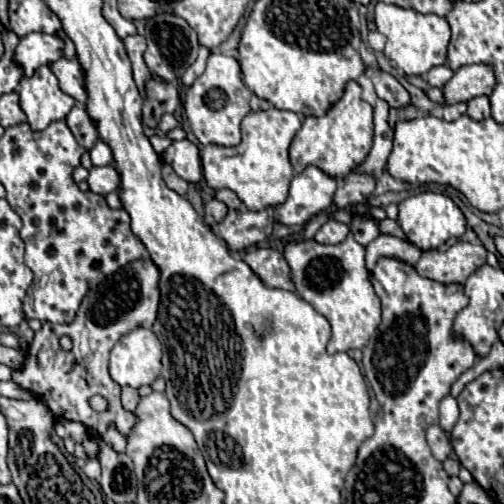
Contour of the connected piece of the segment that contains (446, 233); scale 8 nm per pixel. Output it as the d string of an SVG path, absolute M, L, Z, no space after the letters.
M422 192L416 196L406 198L404 202L398 204L398 224L402 226L404 234L408 240L418 246L420 250L432 250L442 246L450 238L458 238L466 230L466 218L460 212L460 208L444 194L434 194L434 192Z

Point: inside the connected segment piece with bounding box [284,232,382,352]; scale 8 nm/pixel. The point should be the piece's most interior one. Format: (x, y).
(334, 279)

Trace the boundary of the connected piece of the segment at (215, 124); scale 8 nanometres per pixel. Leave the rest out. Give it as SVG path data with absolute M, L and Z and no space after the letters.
M210 54L204 74L188 88L186 100L184 100L186 118L188 118L188 124L190 124L192 132L194 132L194 136L198 138L198 142L202 146L208 146L208 144L236 146L236 144L240 144L240 124L242 124L244 116L250 114L250 106L248 106L250 96L252 96L252 92L244 86L242 78L240 78L240 64L238 64L238 60L228 58L224 54Z

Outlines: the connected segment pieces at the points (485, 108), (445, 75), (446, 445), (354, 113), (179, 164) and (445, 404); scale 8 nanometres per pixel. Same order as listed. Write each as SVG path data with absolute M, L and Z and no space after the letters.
M476 96L468 102L468 112L472 120L484 120L490 116L490 100L488 96Z
M436 66L436 68L432 68L428 74L426 74L426 82L430 84L430 86L438 86L438 88L442 88L450 78L452 78L452 70L448 68L448 66Z
M432 424L426 428L426 440L432 448L432 454L438 458L438 460L446 460L452 446L450 446L450 440L448 440L448 434L438 426L438 424Z
M350 80L340 96L324 116L306 116L302 128L296 132L290 144L290 162L296 172L302 172L306 166L318 166L330 176L344 178L346 174L368 156L368 148L372 148L374 136L374 108L362 100L362 86L356 80Z
M180 140L172 142L170 148L164 150L162 154L164 162L172 164L176 174L192 184L196 184L202 178L202 162L199 154L199 148L192 144L190 140Z
M446 396L442 402L440 402L440 426L450 432L452 426L456 424L460 412L458 412L458 404L452 396Z

